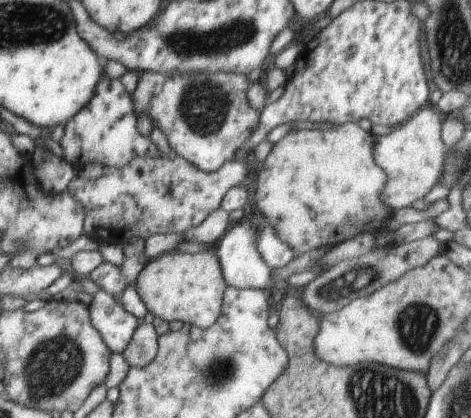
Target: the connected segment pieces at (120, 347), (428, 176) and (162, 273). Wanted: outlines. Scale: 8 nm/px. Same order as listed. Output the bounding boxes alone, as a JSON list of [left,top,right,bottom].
[[88,291,138,353],[374,104,446,208],[135,250,229,329]]

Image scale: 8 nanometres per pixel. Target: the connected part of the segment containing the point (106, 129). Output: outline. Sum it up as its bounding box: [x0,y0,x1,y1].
[59,78,160,170]

